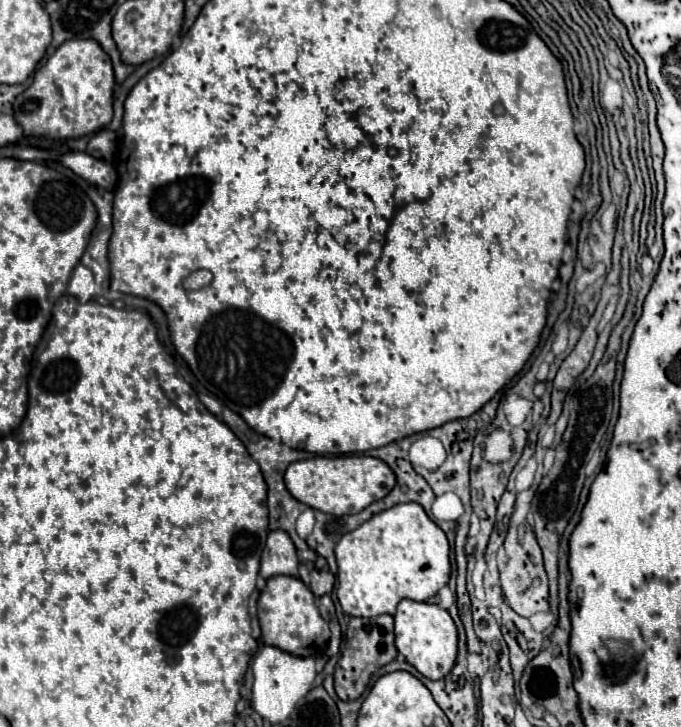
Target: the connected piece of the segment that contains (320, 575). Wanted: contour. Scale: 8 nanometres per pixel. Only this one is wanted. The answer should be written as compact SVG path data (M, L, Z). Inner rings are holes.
M312 569L310 571L310 591L316 595L316 597L322 597L326 593L332 593L332 587L334 587L334 575L326 569Z

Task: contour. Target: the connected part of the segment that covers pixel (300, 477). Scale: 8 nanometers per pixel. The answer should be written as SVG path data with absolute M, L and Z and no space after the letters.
M340 455L340 457L312 457L306 461L296 461L288 467L286 487L300 503L342 517L354 515L366 509L370 503L382 499L390 487L394 487L394 471L380 459L368 455Z

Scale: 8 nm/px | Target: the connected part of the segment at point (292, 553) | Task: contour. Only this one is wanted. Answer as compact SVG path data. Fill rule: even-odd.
M270 531L266 549L262 555L260 575L264 579L276 577L276 575L288 575L288 577L300 577L298 575L298 555L292 539L284 531Z

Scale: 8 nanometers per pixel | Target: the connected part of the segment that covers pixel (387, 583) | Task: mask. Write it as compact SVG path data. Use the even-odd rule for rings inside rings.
M418 503L394 505L346 533L336 545L336 561L336 595L342 611L352 617L394 615L400 599L426 601L450 581L452 571L446 533L418 507Z

